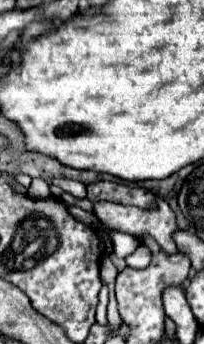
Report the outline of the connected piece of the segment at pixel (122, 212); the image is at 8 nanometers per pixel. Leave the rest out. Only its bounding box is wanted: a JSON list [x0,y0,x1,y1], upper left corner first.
[94,198,178,254]

